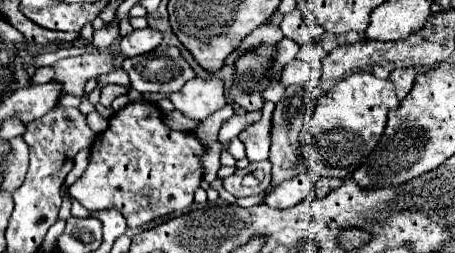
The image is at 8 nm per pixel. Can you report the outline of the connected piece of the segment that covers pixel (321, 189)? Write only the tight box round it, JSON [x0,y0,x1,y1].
[315,177,343,197]

